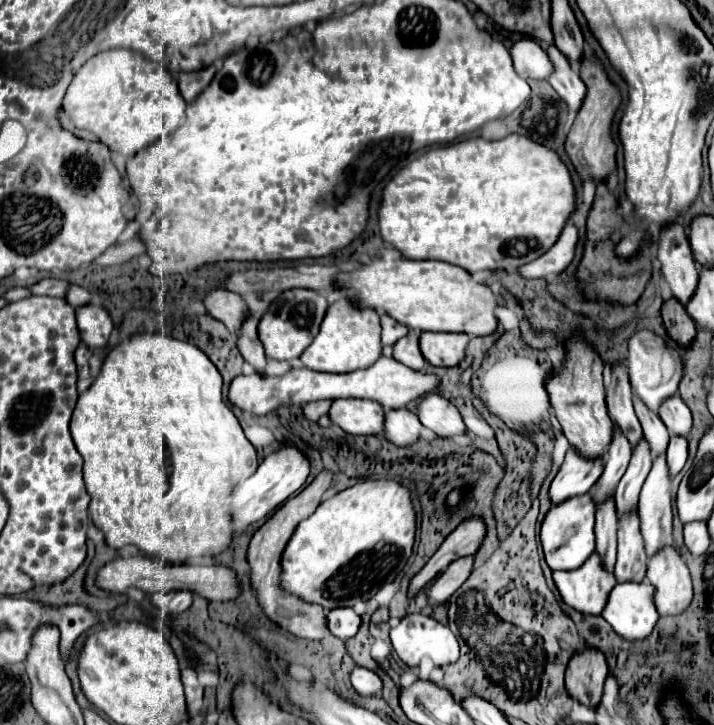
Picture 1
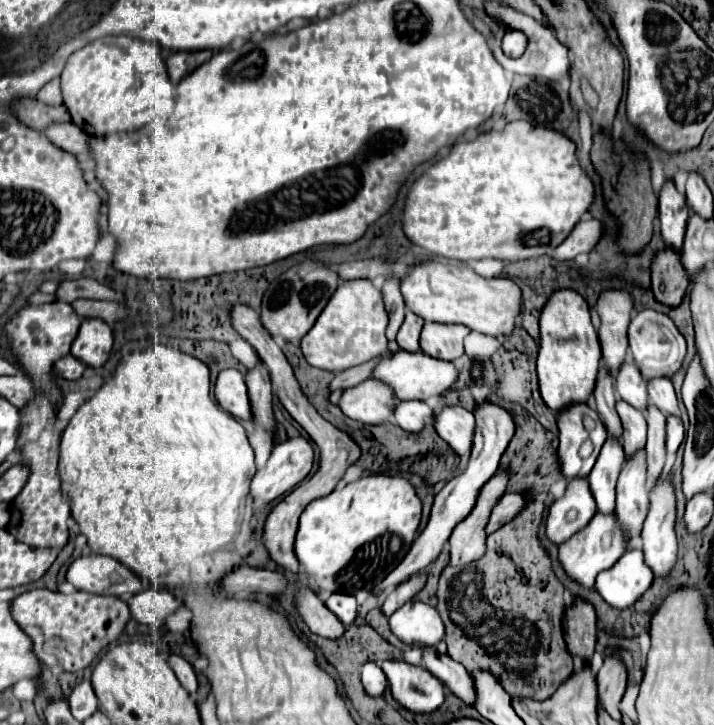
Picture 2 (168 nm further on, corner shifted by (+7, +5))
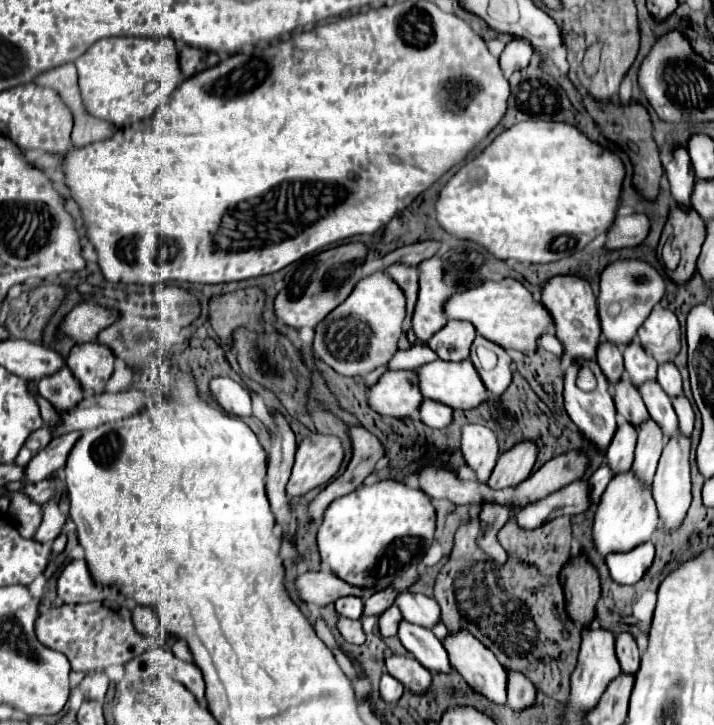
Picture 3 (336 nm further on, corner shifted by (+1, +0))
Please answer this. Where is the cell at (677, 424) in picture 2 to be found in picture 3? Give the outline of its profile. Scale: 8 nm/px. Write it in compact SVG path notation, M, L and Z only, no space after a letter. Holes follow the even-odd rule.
M676 396L672 400L672 404L674 404L674 410L676 410L678 420L680 420L680 432L690 436L692 428L694 428L694 410L692 410L688 398L686 396Z

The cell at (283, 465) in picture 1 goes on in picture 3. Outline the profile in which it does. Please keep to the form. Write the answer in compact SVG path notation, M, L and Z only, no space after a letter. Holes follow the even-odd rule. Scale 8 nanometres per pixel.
M308 434L296 450L296 462L288 482L288 498L302 496L328 484L344 460L342 440L330 434Z

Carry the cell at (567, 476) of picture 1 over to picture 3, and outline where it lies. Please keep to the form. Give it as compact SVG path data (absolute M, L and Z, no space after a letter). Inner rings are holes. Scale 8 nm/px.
M586 360L584 364L588 364L592 368L592 372L596 374L598 378L598 388L594 392L582 392L578 386L576 386L576 374L578 374L578 368L580 368L582 362L572 362L564 374L564 406L566 406L566 412L568 416L572 418L572 422L578 426L578 430L588 438L592 440L598 448L606 448L616 432L616 408L614 408L614 400L612 400L612 394L608 392L610 388L610 382L608 378L602 374L602 370L598 368L598 362L596 360ZM594 418L600 418L602 424L594 424Z

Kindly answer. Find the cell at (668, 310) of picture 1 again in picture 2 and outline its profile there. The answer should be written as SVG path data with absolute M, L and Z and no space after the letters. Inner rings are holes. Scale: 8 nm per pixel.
M658 251L658 255L654 257L652 263L652 293L656 297L656 301L660 301L662 305L668 307L678 307L686 295L686 287L688 287L688 279L684 275L684 267L680 263L680 255L672 255L672 251Z

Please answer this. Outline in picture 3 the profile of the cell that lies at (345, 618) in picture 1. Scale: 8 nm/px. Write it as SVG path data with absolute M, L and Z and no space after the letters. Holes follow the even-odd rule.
M344 596L344 598L336 600L336 612L340 616L352 618L352 620L358 620L362 616L362 606L364 606L362 600L356 596Z

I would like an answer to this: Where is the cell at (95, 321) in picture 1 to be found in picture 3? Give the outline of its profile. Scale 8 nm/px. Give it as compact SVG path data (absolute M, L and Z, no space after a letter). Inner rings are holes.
M94 342L76 344L66 358L66 364L74 376L78 376L80 388L92 394L106 390L106 382L114 372L114 354L110 348Z

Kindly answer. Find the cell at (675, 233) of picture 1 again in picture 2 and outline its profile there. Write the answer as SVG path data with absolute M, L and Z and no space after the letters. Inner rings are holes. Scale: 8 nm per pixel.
M666 181L658 197L660 235L666 249L672 249L676 253L682 251L688 217L690 217L690 211L686 207L684 195L676 191L672 181Z

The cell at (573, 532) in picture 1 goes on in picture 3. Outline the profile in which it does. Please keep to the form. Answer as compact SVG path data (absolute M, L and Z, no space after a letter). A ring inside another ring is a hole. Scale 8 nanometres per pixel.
M608 464L600 466L600 468L590 476L588 482L590 482L590 490L592 490L592 500L594 500L594 502L600 500L600 496L602 496L602 492L606 490L606 486L608 486L610 480L612 480L612 470L610 470Z

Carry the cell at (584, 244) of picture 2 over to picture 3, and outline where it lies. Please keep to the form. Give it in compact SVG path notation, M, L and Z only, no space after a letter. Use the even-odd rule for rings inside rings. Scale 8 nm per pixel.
M646 214L636 216L618 216L614 226L606 232L606 248L618 250L628 246L638 246L646 240L650 232L650 220Z

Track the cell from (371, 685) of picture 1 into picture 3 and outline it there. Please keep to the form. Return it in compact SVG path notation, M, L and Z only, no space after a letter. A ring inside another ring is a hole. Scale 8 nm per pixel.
M384 674L380 680L380 694L386 702L398 702L400 696L404 694L404 686L390 674Z

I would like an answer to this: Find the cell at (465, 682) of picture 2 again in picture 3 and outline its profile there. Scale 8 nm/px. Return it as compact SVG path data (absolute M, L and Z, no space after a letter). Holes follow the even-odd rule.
M406 620L398 626L398 638L402 646L430 672L450 672L452 666L448 662L448 652L444 650L442 642L432 634L432 630L410 624Z

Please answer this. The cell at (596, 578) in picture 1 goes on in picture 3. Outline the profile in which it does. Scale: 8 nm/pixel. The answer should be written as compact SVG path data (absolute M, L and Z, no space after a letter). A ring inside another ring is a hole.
M632 470L616 474L606 492L600 498L600 504L596 508L594 518L594 544L602 556L608 556L610 552L628 552L630 548L636 548L638 544L652 538L654 530L658 528L658 508L652 498L652 486L644 484L634 476Z

